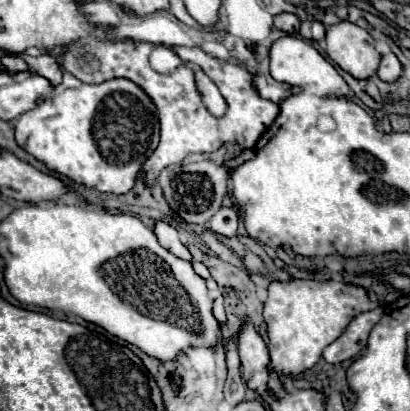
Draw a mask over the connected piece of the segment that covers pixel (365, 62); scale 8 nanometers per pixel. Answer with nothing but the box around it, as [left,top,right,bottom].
[326,20,380,78]

